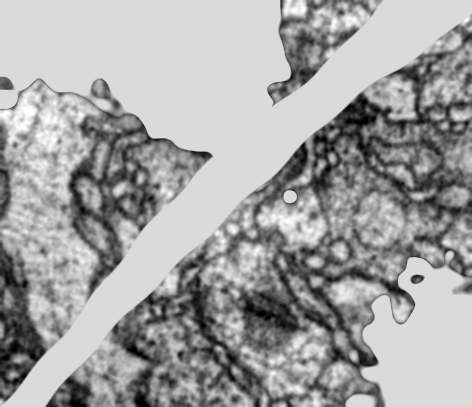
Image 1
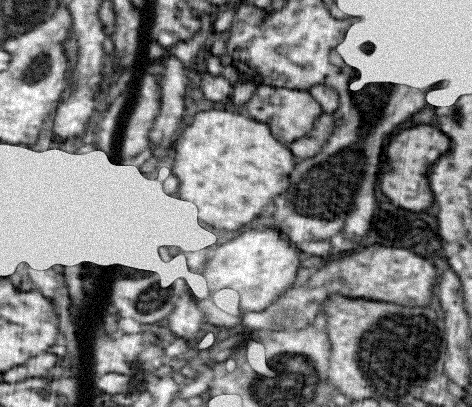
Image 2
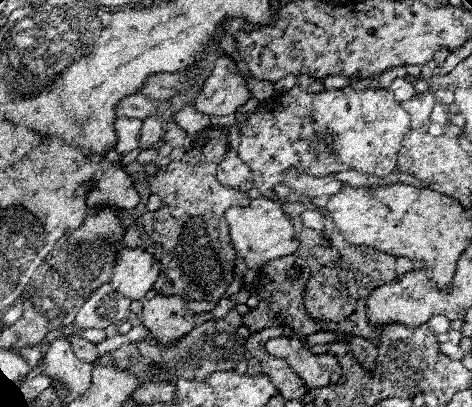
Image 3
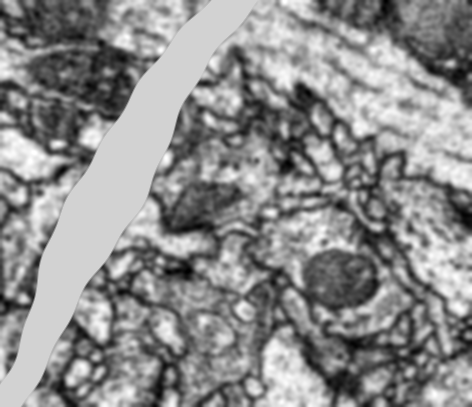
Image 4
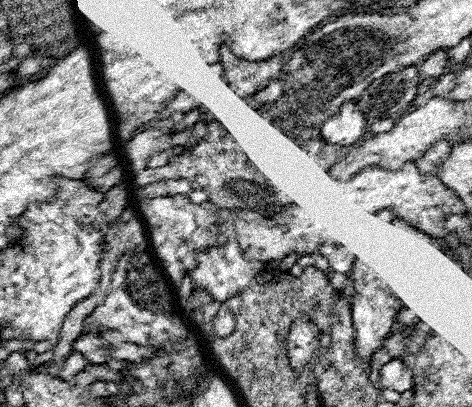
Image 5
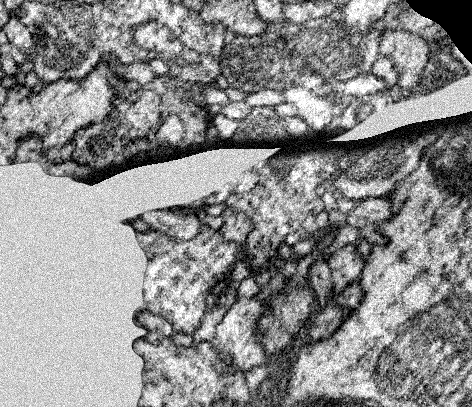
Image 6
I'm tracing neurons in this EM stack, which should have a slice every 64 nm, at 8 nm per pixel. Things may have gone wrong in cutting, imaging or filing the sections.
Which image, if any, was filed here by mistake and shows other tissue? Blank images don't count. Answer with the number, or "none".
2

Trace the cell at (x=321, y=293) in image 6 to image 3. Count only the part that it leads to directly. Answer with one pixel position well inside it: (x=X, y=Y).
(x=153, y=130)

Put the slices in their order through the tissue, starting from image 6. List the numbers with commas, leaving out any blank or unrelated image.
6, 3, 1, 4, 5

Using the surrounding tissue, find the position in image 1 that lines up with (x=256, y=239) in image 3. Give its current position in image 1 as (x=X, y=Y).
(x=292, y=211)

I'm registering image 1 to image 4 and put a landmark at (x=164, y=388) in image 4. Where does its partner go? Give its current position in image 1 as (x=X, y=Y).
(x=453, y=188)

